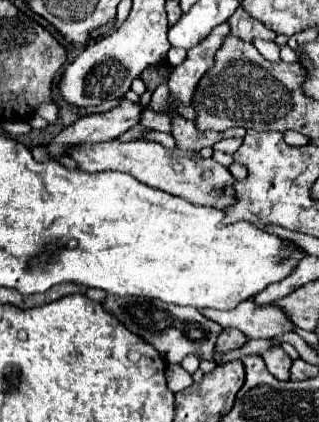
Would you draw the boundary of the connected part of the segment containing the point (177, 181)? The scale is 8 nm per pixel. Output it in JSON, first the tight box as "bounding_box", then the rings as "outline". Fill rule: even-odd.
{"bounding_box":[67,140,233,206],"outline":[[[107,140],[107,142],[99,142],[99,144],[79,144],[79,146],[71,146],[67,150],[69,158],[73,158],[79,166],[79,170],[83,172],[105,172],[105,170],[119,170],[119,172],[127,172],[131,176],[135,176],[139,182],[163,190],[167,194],[185,198],[189,202],[201,204],[201,206],[225,206],[225,202],[229,202],[229,194],[227,198],[217,196],[217,188],[229,188],[229,182],[233,182],[231,172],[217,164],[215,160],[205,160],[195,152],[181,152],[181,150],[169,150],[157,142],[145,142],[145,140],[133,140],[133,142],[119,142],[119,140]]]}

